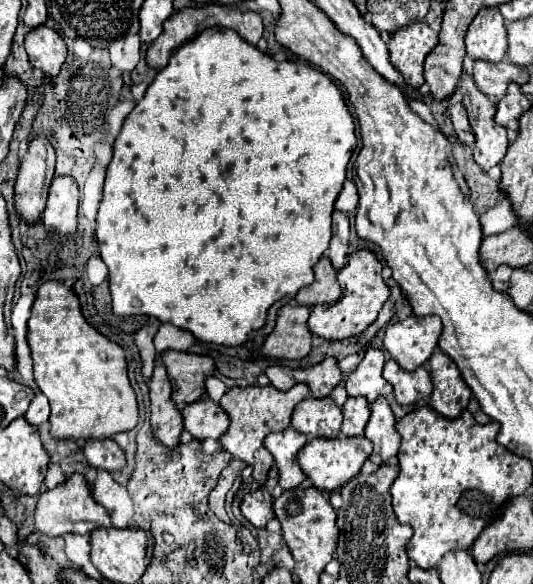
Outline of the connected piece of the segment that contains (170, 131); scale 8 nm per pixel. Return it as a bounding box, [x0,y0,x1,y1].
[95,28,355,344]

